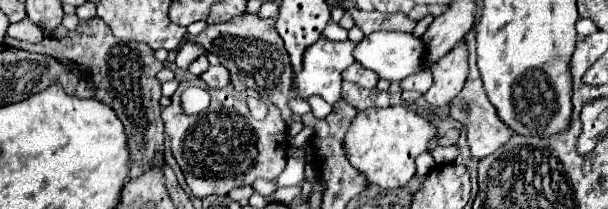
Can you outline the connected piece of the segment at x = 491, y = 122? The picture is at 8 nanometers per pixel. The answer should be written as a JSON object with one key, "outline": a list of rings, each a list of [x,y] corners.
{"outline":[[[474,30],[466,36],[466,44],[468,44],[468,50],[470,50],[470,74],[468,74],[468,80],[466,80],[466,86],[462,88],[462,92],[452,100],[450,104],[450,110],[452,110],[452,116],[466,128],[468,132],[468,144],[470,144],[470,152],[474,158],[484,158],[484,156],[490,156],[494,154],[500,146],[504,146],[510,136],[514,134],[498,116],[496,108],[492,106],[492,102],[488,100],[486,92],[484,92],[484,84],[480,80],[480,72],[476,68],[476,42],[474,42]]]}

